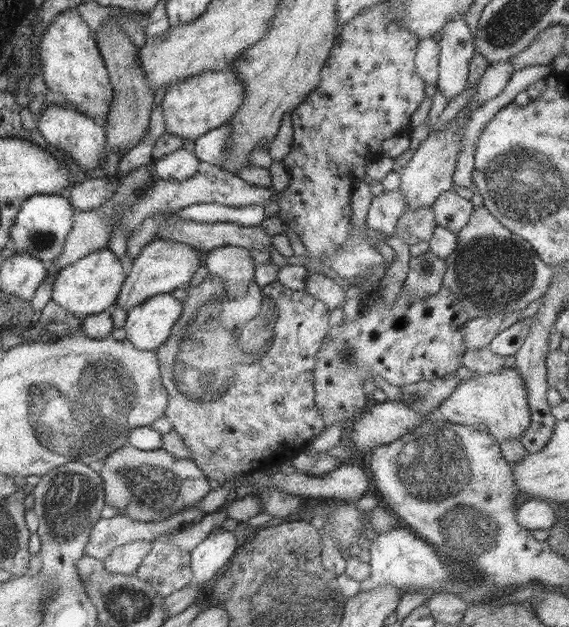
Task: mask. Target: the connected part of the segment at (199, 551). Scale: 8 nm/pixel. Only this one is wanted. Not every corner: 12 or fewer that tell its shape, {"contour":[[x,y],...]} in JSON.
{"contour":[[215,528],[191,553],[193,580],[205,585],[239,548],[232,531]]}

